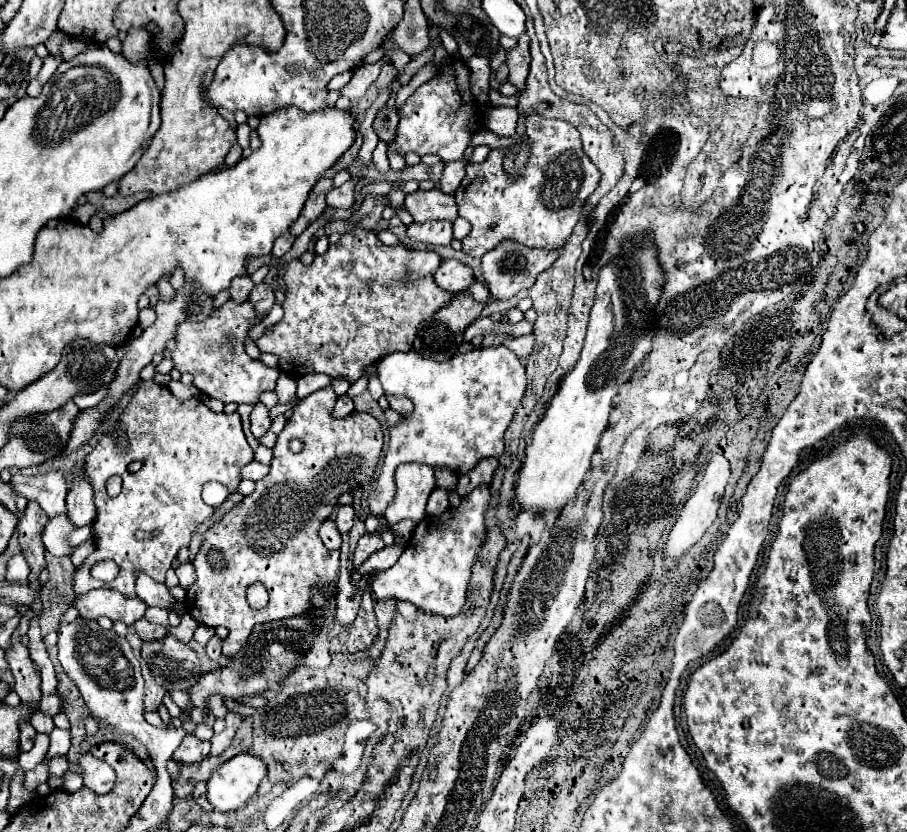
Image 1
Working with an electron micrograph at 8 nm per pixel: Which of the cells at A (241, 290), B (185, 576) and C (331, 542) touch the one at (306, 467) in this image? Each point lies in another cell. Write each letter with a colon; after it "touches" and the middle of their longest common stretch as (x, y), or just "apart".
A: apart
B: touches (195, 575)
C: touches (321, 540)

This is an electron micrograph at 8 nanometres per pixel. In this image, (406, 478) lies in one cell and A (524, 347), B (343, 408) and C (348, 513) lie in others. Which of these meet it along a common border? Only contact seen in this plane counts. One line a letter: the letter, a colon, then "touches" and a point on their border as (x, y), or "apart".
A: apart
B: apart
C: apart

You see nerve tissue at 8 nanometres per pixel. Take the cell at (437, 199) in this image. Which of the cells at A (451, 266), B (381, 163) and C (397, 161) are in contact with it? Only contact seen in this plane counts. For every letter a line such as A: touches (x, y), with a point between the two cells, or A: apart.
A: apart
B: apart
C: apart

